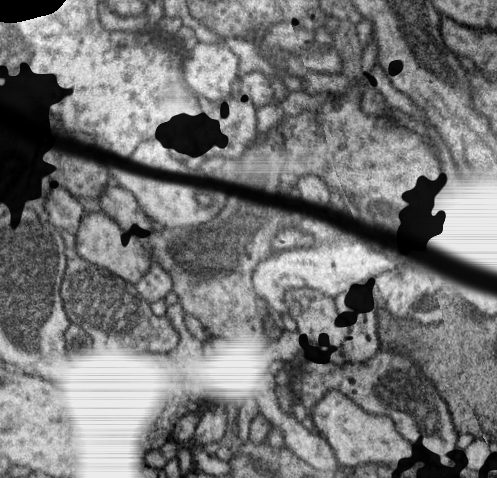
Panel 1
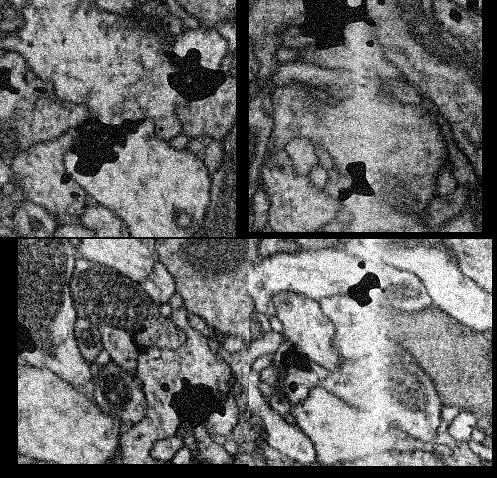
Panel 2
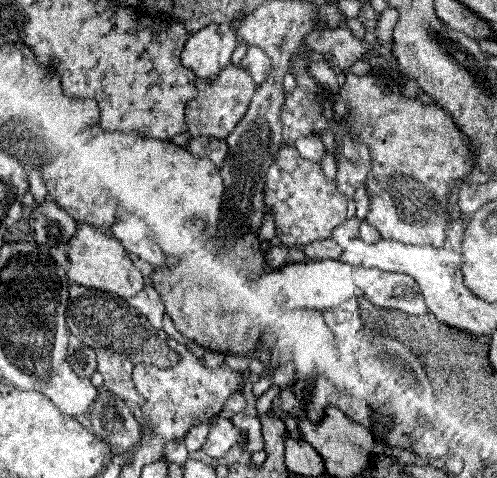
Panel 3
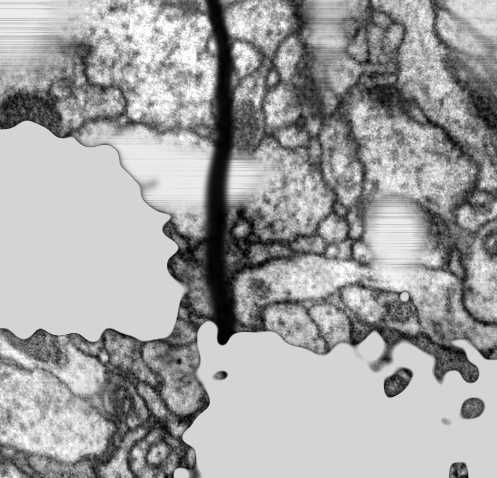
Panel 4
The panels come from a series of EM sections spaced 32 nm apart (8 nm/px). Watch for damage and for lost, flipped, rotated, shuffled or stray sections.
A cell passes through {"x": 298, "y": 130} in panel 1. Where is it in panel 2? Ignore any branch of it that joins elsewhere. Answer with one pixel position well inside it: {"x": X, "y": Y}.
{"x": 399, "y": 148}

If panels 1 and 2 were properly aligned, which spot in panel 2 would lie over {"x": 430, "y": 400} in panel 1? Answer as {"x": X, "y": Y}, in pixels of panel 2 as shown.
{"x": 412, "y": 376}

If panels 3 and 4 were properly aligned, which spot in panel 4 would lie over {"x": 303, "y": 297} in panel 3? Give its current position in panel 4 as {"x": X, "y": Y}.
{"x": 284, "y": 291}

